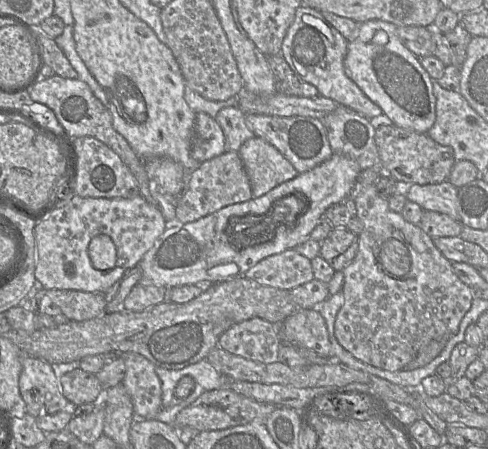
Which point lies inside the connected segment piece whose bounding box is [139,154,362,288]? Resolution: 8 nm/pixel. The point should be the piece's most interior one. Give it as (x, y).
(222, 246)

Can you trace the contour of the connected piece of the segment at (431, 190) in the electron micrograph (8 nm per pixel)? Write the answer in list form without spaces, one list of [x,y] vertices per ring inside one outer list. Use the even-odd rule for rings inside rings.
[[[448,180],[438,184],[406,185],[405,195],[408,201],[418,204],[424,211],[447,214],[459,220],[458,188]]]

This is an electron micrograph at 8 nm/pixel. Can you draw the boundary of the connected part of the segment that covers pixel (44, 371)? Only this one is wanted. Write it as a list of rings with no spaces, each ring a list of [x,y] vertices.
[[[23,354],[21,364],[19,392],[23,400],[23,411],[35,418],[60,411],[73,415],[73,405],[60,391],[57,367]]]

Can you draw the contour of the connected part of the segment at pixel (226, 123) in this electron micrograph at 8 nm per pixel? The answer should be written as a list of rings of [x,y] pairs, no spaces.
[[[237,106],[219,110],[214,119],[223,131],[226,151],[238,152],[245,141],[255,136],[245,123],[245,113]]]

